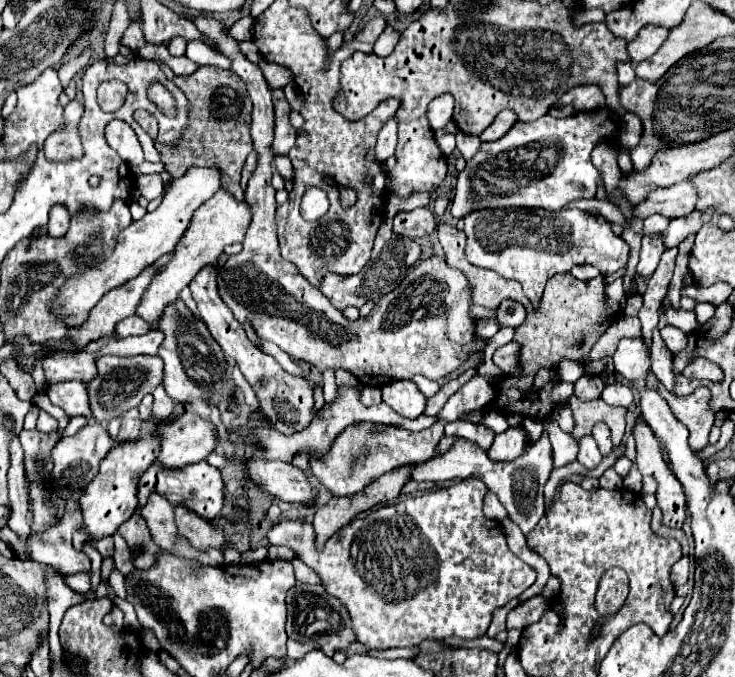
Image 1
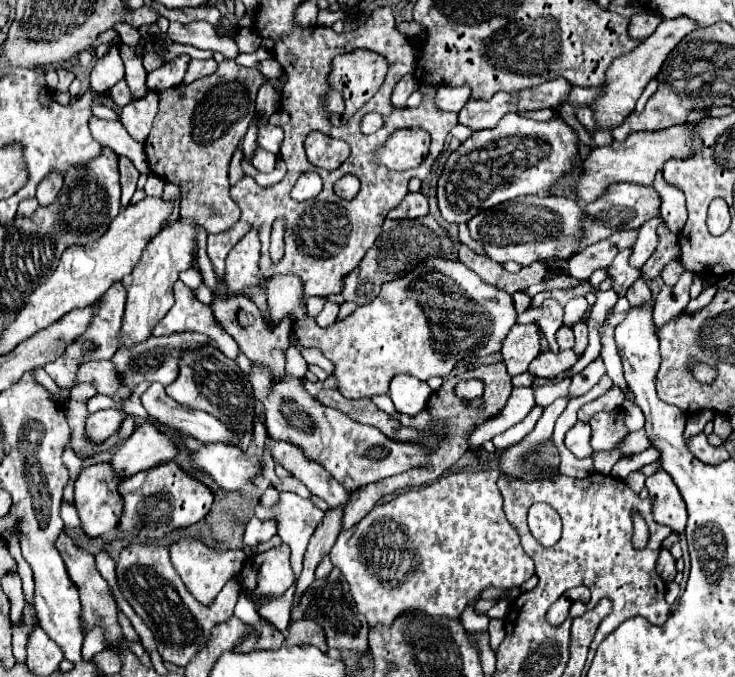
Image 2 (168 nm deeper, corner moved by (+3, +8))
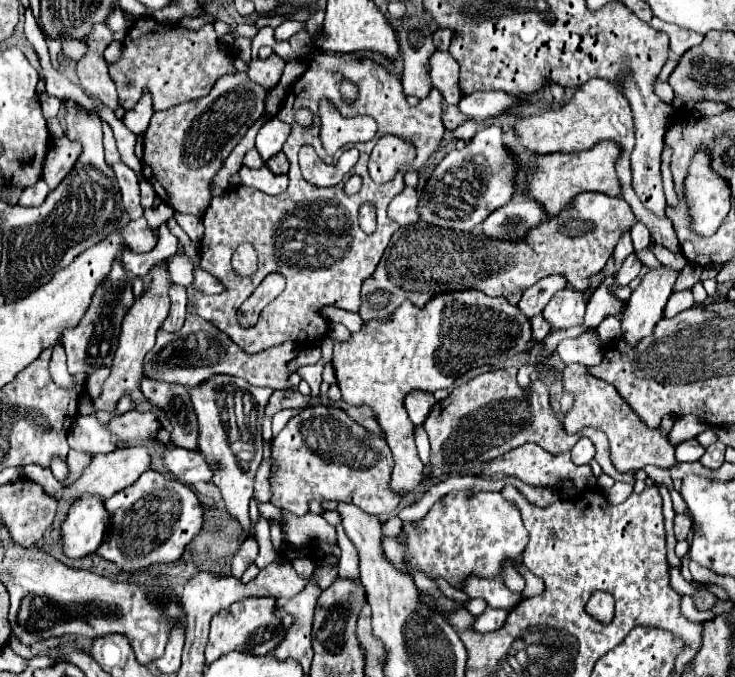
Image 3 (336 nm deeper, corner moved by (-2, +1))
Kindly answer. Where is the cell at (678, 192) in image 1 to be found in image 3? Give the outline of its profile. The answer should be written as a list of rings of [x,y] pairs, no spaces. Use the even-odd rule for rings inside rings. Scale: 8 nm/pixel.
[[[582,193],[574,199],[574,205],[570,209],[560,211],[550,221],[546,221],[540,227],[536,227],[534,231],[530,231],[528,241],[520,243],[520,245],[506,243],[506,241],[498,243],[496,239],[488,239],[488,237],[484,237],[480,227],[466,233],[466,231],[450,231],[450,229],[434,227],[426,221],[406,225],[406,227],[400,227],[392,235],[374,275],[364,281],[362,307],[358,313],[364,321],[386,319],[406,297],[414,305],[422,307],[436,293],[466,289],[466,287],[484,291],[490,297],[506,297],[510,303],[516,305],[528,287],[532,287],[538,279],[552,275],[552,273],[564,275],[568,279],[568,283],[574,285],[574,289],[588,291],[592,277],[612,257],[612,251],[618,245],[622,233],[630,231],[636,223],[640,223],[640,219],[632,213],[632,207],[622,197],[610,197],[610,195],[602,195],[602,193]]]

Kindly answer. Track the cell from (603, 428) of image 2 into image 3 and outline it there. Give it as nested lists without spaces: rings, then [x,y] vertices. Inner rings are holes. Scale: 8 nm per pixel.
[[[582,363],[566,365],[562,373],[562,385],[564,385],[564,391],[574,391],[576,395],[576,403],[564,419],[565,431],[568,434],[575,434],[584,427],[602,429],[610,441],[610,453],[612,453],[610,457],[618,471],[642,469],[648,463],[668,469],[676,463],[674,447],[666,441],[666,431],[646,427],[646,423],[642,423],[638,415],[634,415],[634,411],[624,403],[624,399],[620,399],[618,391],[610,383],[602,379],[594,379],[586,365]]]

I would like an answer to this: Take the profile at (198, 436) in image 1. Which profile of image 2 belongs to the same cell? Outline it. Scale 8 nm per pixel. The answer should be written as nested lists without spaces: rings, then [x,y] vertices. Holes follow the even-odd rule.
[[[145,422],[117,446],[109,458],[109,464],[117,476],[133,476],[139,470],[153,468],[159,462],[173,460],[175,456],[175,440],[161,434],[151,422]]]

